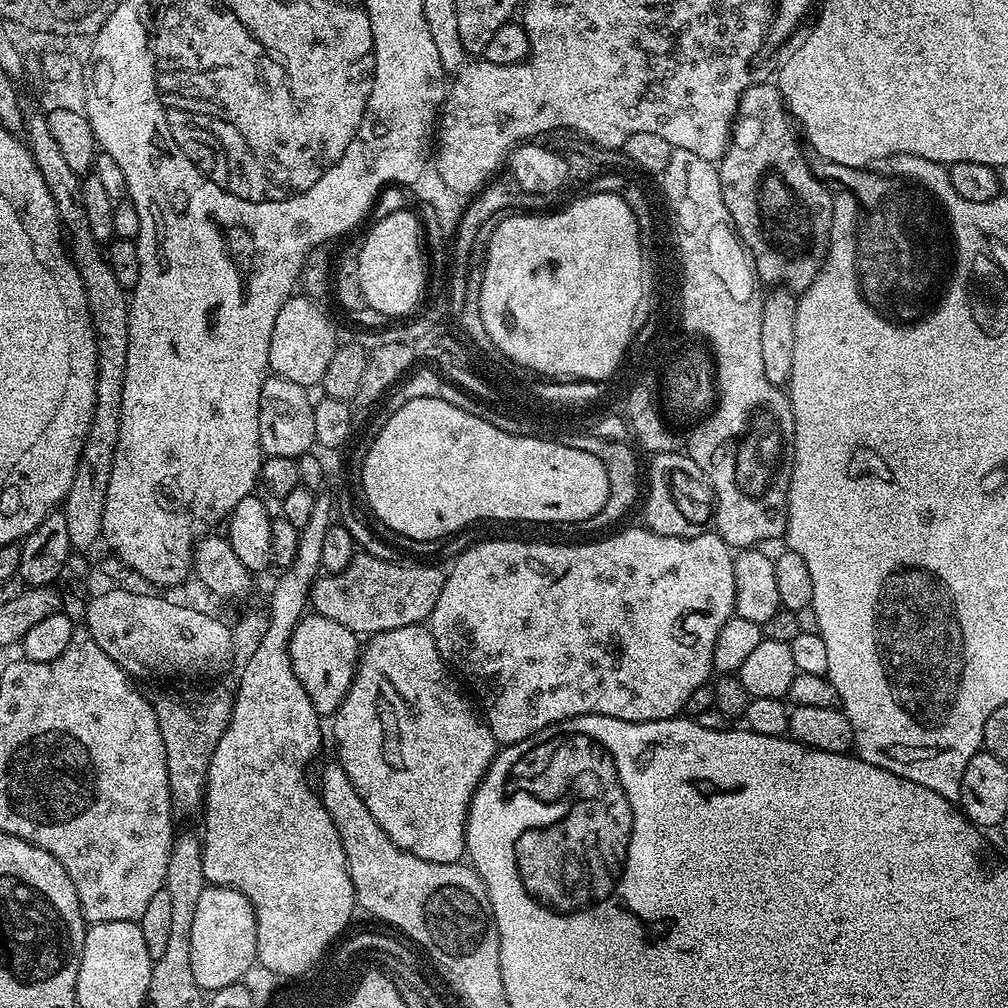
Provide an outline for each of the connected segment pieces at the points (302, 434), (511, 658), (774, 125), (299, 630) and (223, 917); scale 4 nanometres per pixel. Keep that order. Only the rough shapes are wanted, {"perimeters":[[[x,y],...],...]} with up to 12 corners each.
{"perimeters":[[[266,377],[258,410],[265,457],[316,444],[314,400],[298,382]],[[483,539],[430,617],[497,745],[670,720],[733,549]],[[749,83],[718,161],[765,285],[799,294],[828,253],[833,193],[779,88]],[[305,614],[288,637],[294,674],[321,718],[356,677],[361,637]],[[205,886],[190,970],[211,994],[257,963],[256,915],[233,888]]]}

